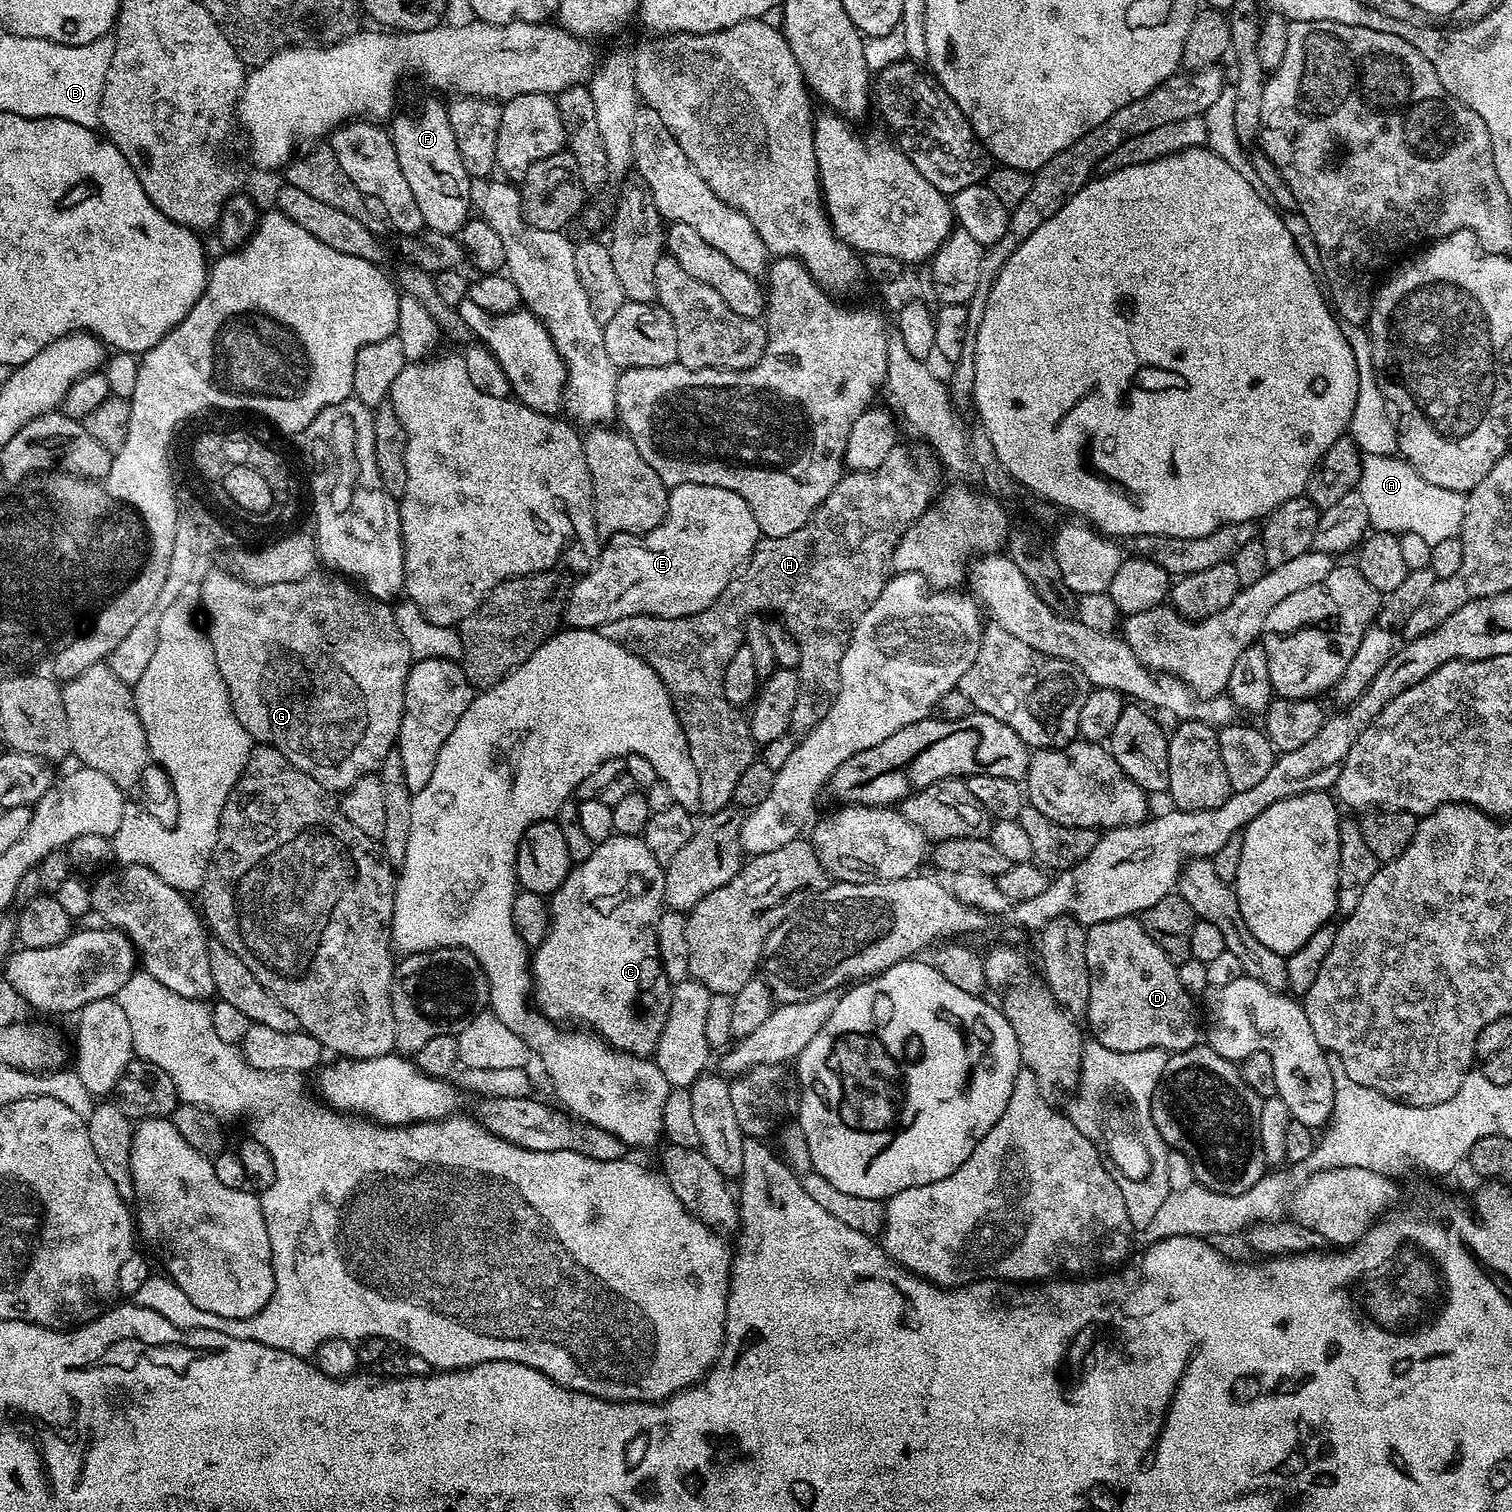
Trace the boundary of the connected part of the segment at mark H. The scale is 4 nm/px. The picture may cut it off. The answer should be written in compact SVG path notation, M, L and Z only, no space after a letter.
M897 446L886 458L886 462L882 462L882 466L878 466L869 472L849 471L840 477L840 481L834 486L834 490L824 499L820 509L813 514L812 519L806 522L806 526L802 526L802 530L794 530L794 534L786 534L786 538L764 538L757 544L756 549L752 551L743 568L740 569L738 575L731 580L726 586L726 590L722 590L722 594L713 602L706 610L702 610L698 614L690 614L682 618L658 618L657 616L627 616L626 618L618 618L618 622L610 622L604 625L602 631L606 638L610 638L614 642L618 642L621 648L629 648L635 656L641 656L654 670L654 674L658 674L658 678L666 686L666 690L672 699L674 710L680 719L682 730L686 734L686 742L690 750L690 758L694 762L694 770L698 770L698 790L700 791L700 803L698 805L701 813L717 812L723 808L729 807L733 803L732 795L734 794L734 786L738 786L738 778L742 778L743 771L746 766L750 766L753 760L758 756L758 745L755 738L750 734L750 726L746 719L745 713L741 711L735 704L731 704L724 697L724 675L726 674L726 665L730 662L730 658L734 658L736 651L742 647L742 622L747 620L753 614L769 614L768 612L780 612L779 619L790 634L794 634L794 638L798 642L798 650L802 650L802 658L800 659L800 685L798 686L798 702L794 702L794 714L790 714L790 729L793 733L803 734L814 730L814 726L818 726L818 722L822 722L822 718L826 718L826 710L830 710L830 706L836 697L836 691L840 685L840 663L842 662L842 654L848 645L848 639L852 637L852 627L858 622L858 618L868 607L874 602L874 598L878 598L878 594L882 594L886 573L890 568L890 557L892 551L898 546L898 542L902 538L902 534L906 534L906 530L921 516L926 509L933 503L932 484L928 481L928 472L924 468L916 465L916 460L912 456L907 456L903 452L903 447Z

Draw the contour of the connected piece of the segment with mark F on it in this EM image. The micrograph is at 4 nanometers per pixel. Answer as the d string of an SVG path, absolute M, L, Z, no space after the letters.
M432 96L410 105L405 112L397 111L390 120L390 135L398 154L398 166L402 166L402 175L414 194L414 202L418 202L425 229L451 236L459 233L460 227L470 219L468 211L474 208L474 180L466 166L462 166L445 101Z

